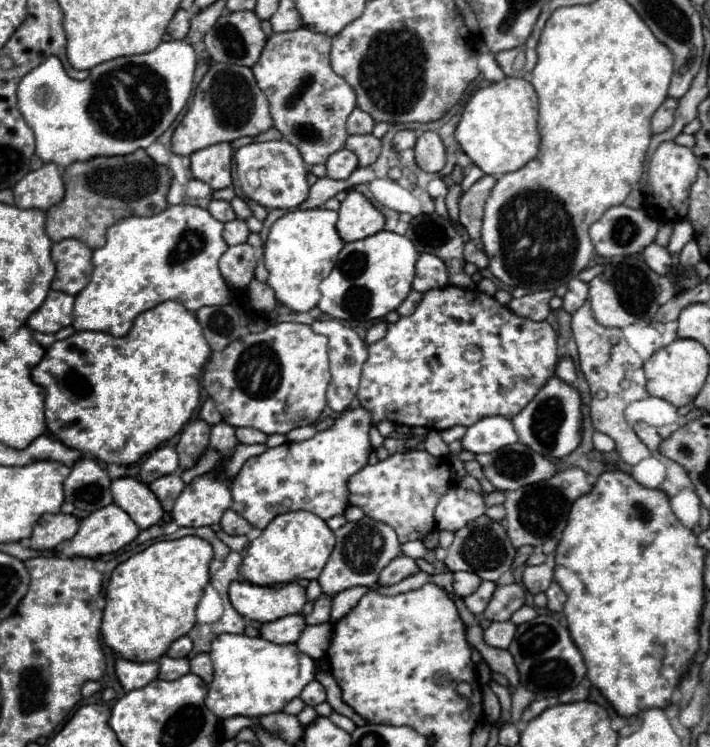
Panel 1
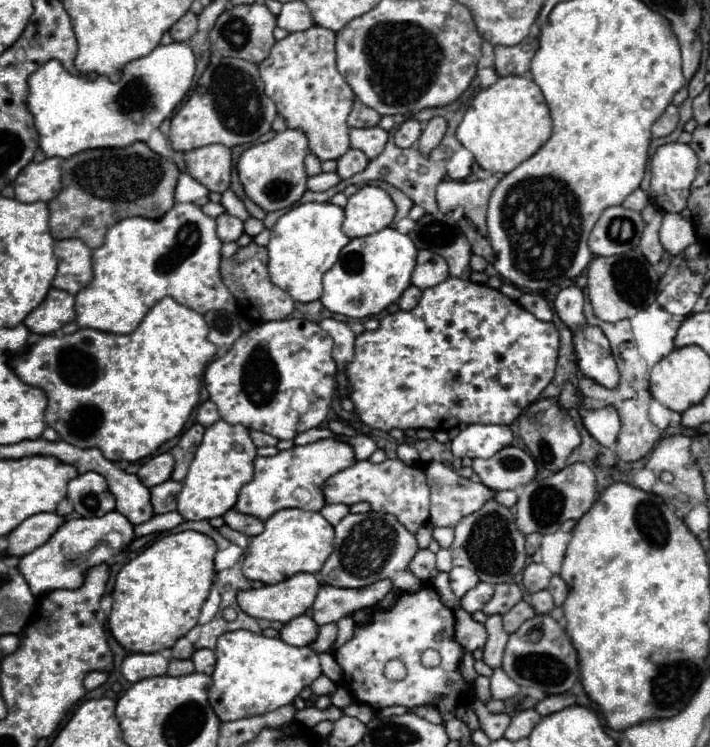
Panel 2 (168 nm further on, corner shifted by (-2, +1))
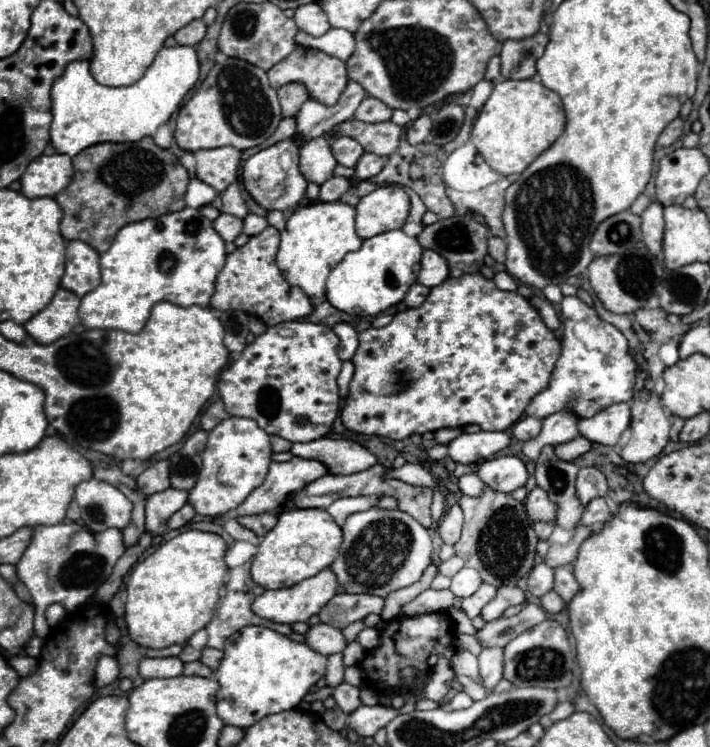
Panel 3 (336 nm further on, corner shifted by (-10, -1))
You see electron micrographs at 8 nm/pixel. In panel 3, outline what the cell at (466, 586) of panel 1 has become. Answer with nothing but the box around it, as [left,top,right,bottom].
[450,568,482,598]

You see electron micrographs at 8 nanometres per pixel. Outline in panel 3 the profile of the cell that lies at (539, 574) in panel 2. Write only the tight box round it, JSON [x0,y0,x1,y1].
[528,562,554,598]

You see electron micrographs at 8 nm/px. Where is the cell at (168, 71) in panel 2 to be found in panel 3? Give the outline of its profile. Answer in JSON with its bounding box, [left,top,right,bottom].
[50,46,198,156]

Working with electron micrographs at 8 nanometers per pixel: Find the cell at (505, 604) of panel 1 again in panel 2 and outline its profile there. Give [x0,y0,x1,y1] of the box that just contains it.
[482,582,522,616]

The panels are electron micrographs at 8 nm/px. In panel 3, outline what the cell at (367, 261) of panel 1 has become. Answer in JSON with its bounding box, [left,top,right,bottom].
[326,230,422,316]

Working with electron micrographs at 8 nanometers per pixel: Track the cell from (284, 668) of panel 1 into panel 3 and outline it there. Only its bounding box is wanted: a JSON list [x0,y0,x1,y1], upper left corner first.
[214,626,326,728]

